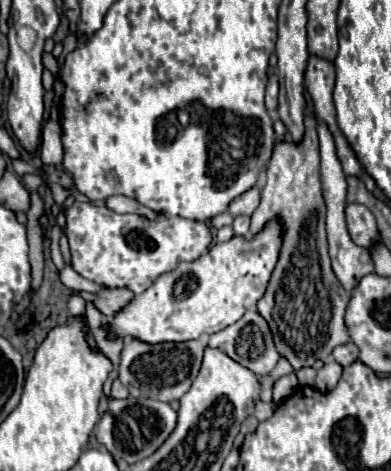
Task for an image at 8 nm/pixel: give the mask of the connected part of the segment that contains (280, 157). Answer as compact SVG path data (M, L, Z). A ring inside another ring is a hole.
M307 116L305 138L301 144L279 142L267 166L267 184L261 192L261 204L251 216L249 234L259 234L267 222L281 222L281 252L271 274L265 296L257 302L257 312L267 320L275 348L295 372L313 366L317 360L329 360L339 344L347 344L343 322L349 292L339 284L327 254L325 238L325 202L319 180L319 142L315 120Z

